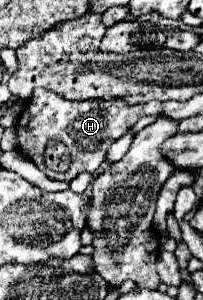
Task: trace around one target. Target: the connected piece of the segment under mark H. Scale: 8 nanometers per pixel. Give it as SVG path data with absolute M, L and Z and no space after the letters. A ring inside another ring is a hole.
M36 88L32 98L24 104L24 112L20 114L18 124L16 124L18 150L26 158L30 158L50 180L70 182L80 172L94 174L98 170L98 166L104 162L104 156L106 156L106 150L110 148L110 144L114 144L120 136L124 136L126 130L130 126L134 126L142 116L158 114L160 106L162 106L162 102L158 102L158 100L150 100L150 102L138 104L138 106L128 106L124 100L74 102L74 100L66 100L66 98L62 98L56 92L50 92L46 88ZM52 138L58 138L70 150L72 164L70 164L70 170L64 174L56 174L56 172L48 170L46 164L42 162L44 160L42 158L44 146Z

